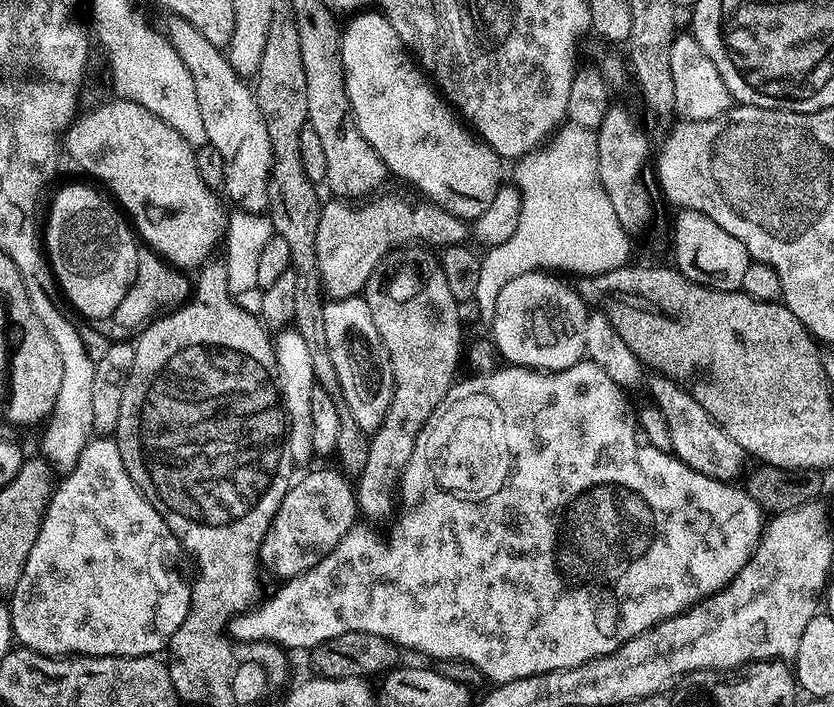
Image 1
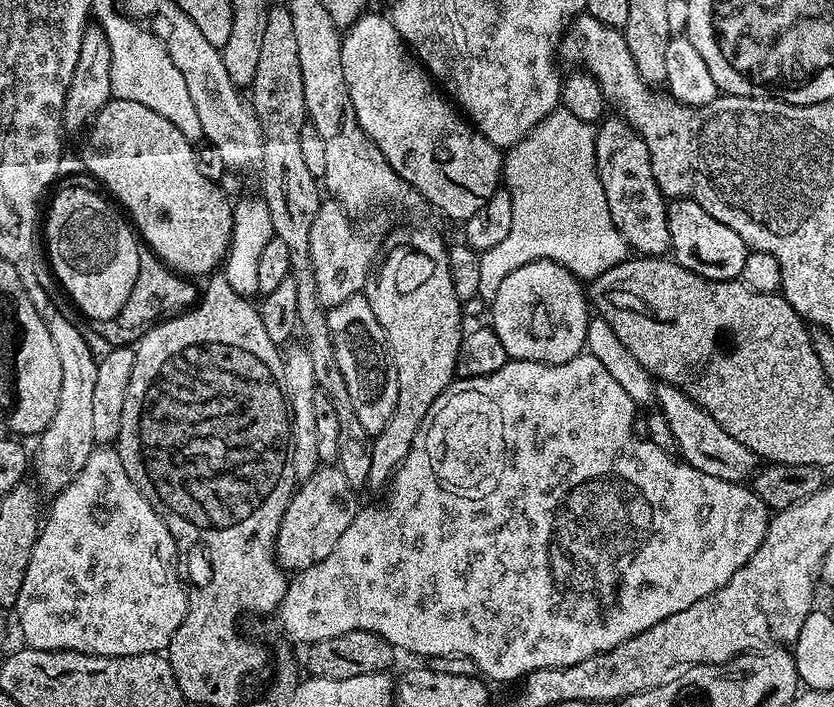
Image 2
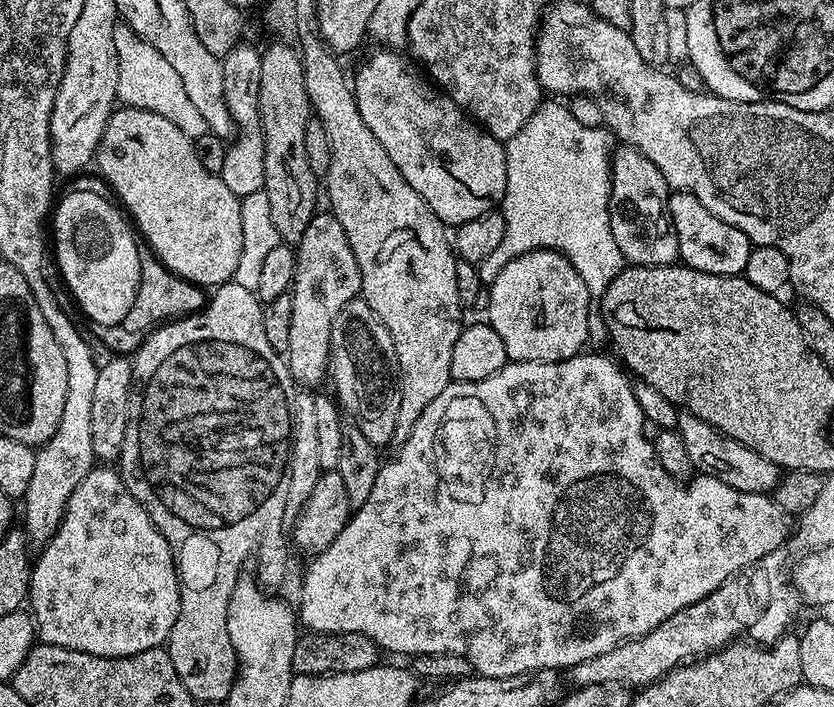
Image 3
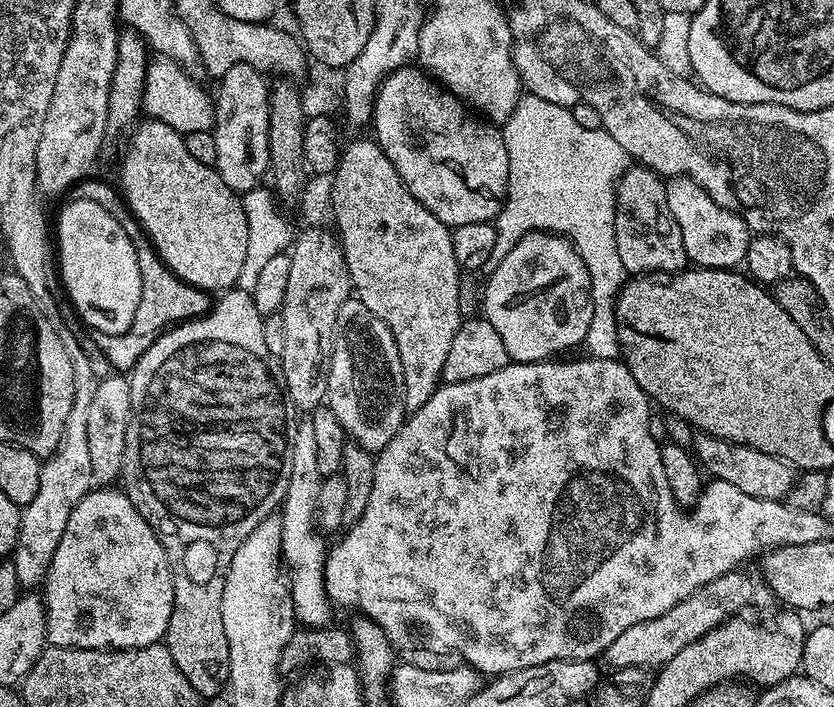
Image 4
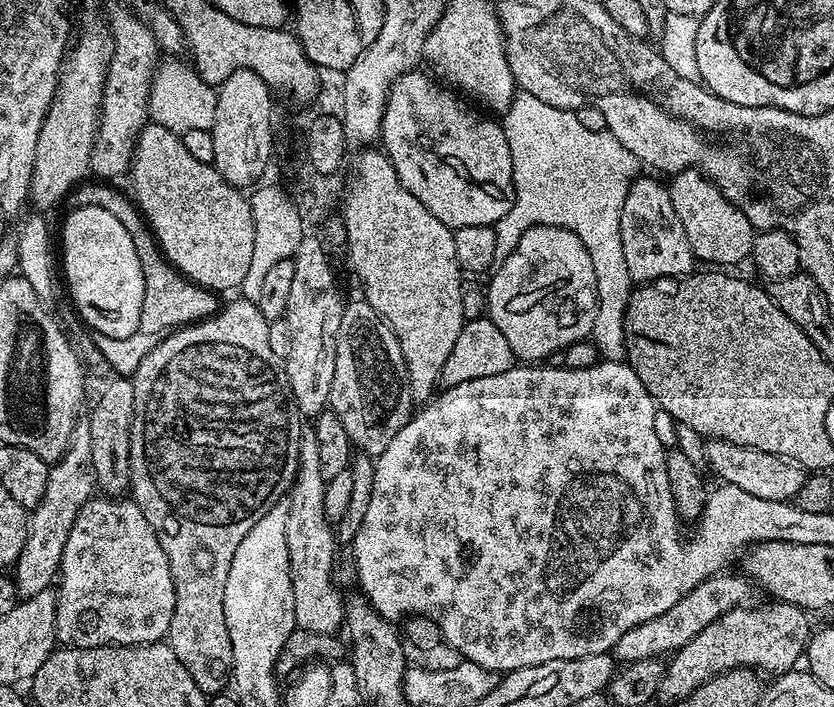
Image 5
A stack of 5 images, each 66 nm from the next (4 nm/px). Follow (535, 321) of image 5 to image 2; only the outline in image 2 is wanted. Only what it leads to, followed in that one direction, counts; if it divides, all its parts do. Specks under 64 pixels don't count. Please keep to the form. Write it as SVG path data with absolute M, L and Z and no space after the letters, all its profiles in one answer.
M535 260L526 266L518 266L518 270L503 273L499 280L496 297L492 300L490 326L496 331L496 337L500 339L511 359L533 360L539 364L561 364L570 362L585 351L590 321L590 314L588 314L590 301L577 277L552 260Z

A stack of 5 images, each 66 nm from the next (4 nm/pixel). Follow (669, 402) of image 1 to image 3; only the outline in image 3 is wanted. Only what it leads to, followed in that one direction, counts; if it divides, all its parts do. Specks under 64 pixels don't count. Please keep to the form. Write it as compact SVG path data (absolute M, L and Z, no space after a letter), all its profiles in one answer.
M681 411L677 418L675 431L680 433L682 442L690 454L692 467L697 473L718 478L718 482L726 482L726 486L734 490L765 494L771 493L777 482L780 481L782 469L774 462L770 462L770 458L762 458L762 454L742 446L742 442L722 434L714 426L702 422L702 418L694 414Z

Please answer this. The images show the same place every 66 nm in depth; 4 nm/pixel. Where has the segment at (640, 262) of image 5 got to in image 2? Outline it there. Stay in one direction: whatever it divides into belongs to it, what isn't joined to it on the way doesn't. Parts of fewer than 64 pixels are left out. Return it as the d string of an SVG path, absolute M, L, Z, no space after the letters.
M623 118L615 119L605 119L596 128L596 169L608 199L610 218L633 253L663 257L672 246L668 204L652 173L650 150L646 150L644 139Z

